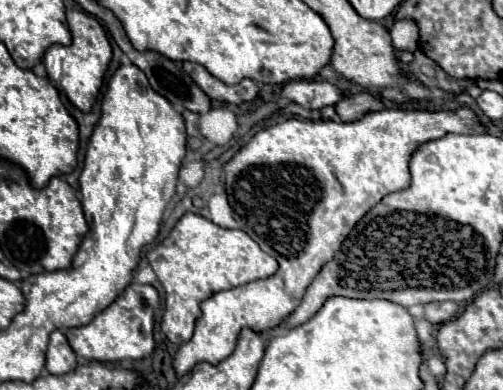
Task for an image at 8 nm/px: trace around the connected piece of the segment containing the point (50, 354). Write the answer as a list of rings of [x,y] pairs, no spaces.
[[[60,330],[50,334],[50,344],[46,352],[46,370],[50,374],[66,374],[76,368],[76,354],[70,348],[66,336]]]

